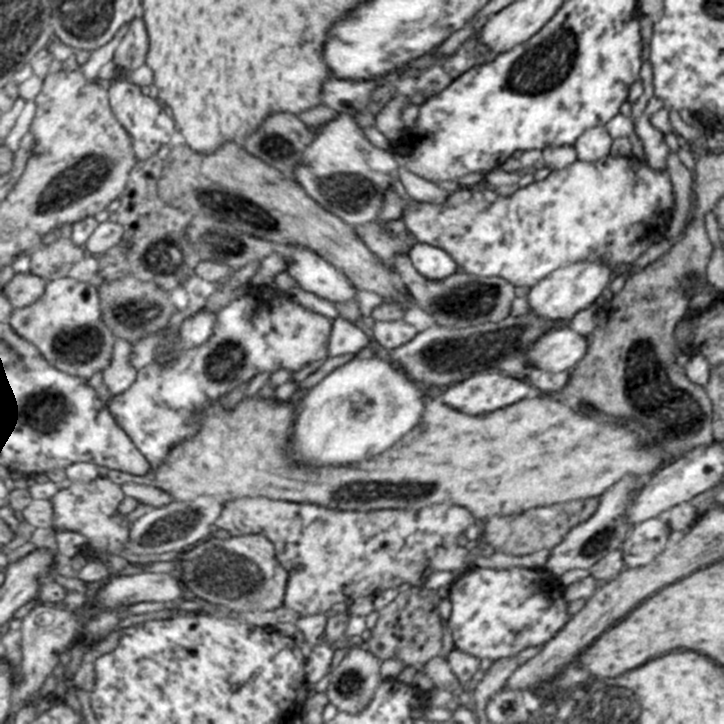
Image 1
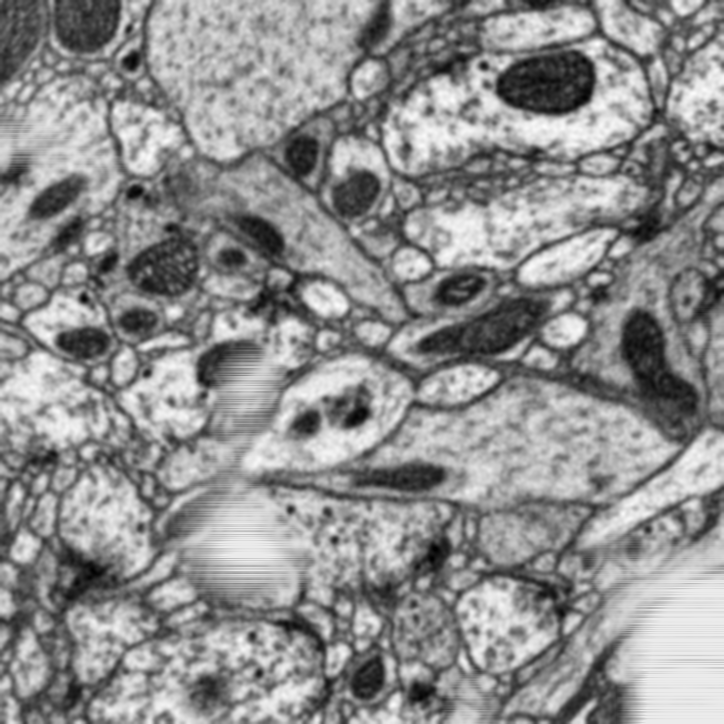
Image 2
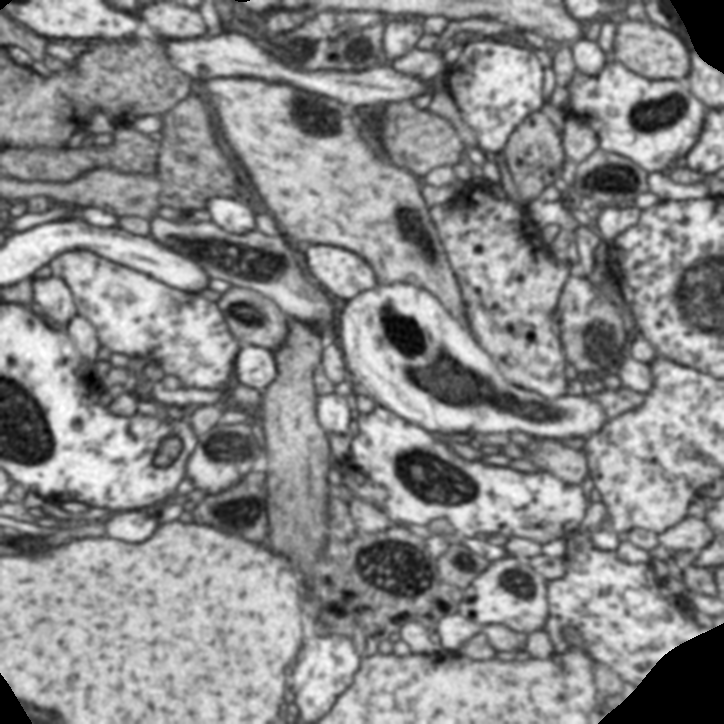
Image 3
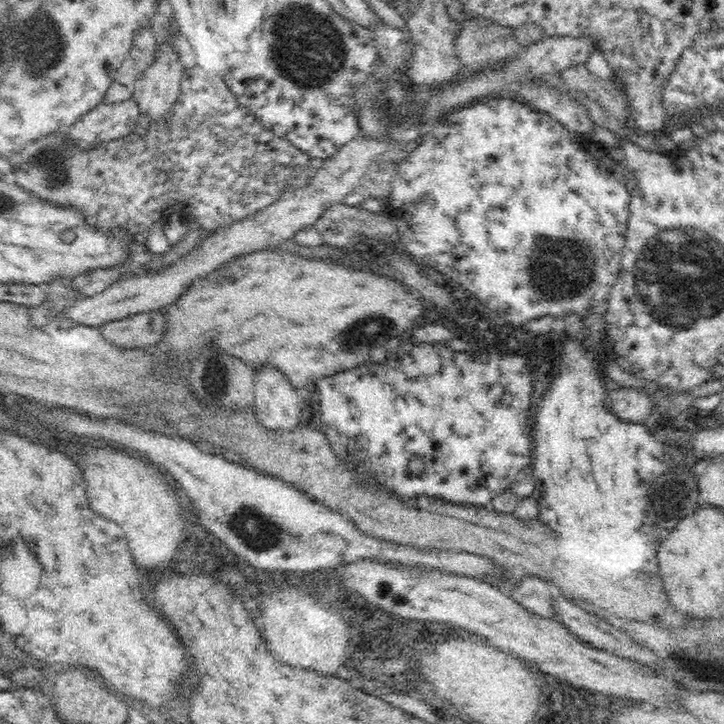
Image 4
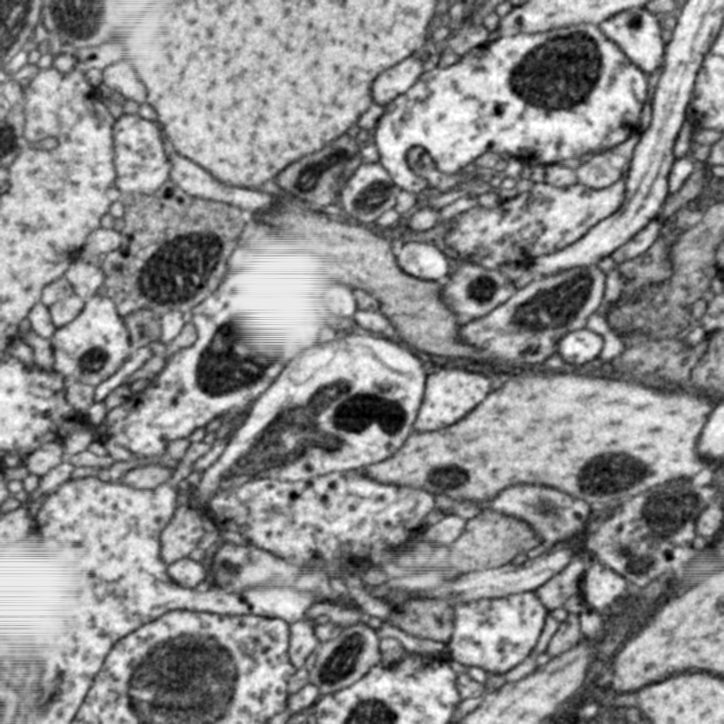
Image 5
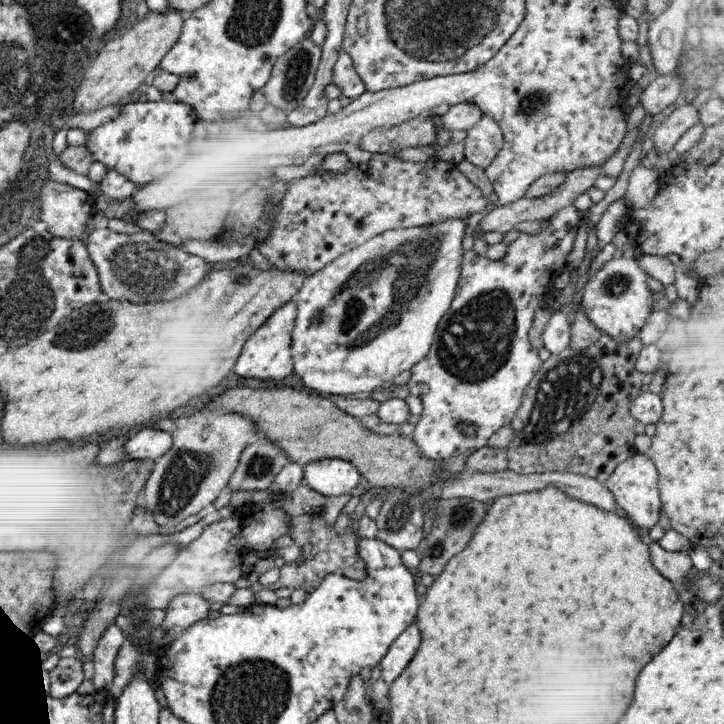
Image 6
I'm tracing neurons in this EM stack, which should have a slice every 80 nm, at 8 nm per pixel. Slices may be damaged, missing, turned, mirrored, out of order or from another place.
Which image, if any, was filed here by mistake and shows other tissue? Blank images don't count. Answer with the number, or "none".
4

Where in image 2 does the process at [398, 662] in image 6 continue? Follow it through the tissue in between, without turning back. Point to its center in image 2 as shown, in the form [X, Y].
[373, 78]

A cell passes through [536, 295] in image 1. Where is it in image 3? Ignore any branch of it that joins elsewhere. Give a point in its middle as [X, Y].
[20, 255]

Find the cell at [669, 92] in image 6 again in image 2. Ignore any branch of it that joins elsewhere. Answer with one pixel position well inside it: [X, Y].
[46, 520]

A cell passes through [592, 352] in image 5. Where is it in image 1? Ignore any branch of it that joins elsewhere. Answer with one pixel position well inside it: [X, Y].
[559, 350]

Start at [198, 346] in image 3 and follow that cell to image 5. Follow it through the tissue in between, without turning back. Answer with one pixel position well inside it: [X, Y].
[549, 219]

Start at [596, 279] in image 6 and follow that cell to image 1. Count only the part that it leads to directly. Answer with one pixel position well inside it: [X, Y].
[67, 326]

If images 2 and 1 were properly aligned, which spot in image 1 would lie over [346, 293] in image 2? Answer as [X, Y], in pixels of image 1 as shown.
[362, 285]

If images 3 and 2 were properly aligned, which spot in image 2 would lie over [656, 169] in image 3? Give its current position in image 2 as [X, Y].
[345, 713]

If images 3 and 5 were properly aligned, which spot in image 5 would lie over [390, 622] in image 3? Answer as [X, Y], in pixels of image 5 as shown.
[136, 232]

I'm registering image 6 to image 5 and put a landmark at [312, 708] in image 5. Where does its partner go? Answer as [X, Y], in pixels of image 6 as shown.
[312, 16]

